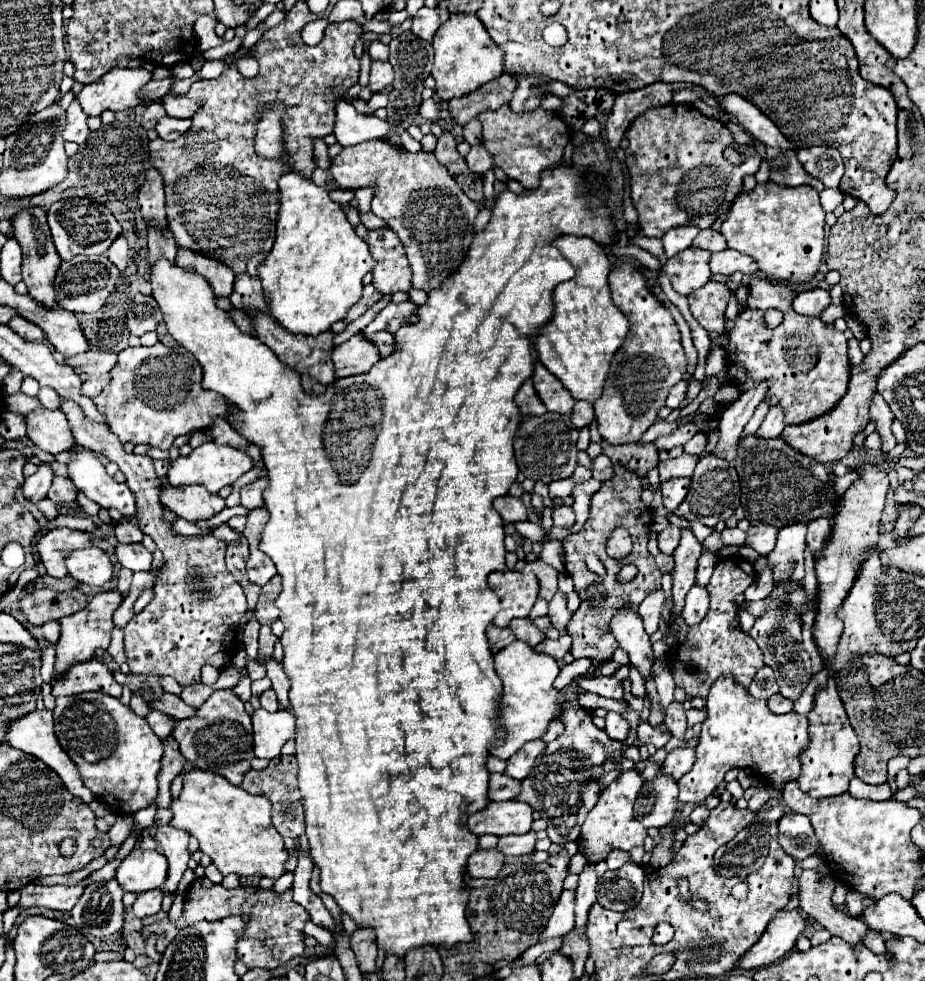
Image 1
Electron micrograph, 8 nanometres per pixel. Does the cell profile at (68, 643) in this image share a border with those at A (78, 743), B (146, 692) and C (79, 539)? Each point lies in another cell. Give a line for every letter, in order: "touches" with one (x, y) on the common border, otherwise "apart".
A: apart
B: apart
C: apart

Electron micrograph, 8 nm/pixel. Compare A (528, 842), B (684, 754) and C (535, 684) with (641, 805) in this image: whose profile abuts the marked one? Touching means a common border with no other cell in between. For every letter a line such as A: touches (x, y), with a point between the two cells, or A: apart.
A: apart
B: touches (668, 776)
C: apart

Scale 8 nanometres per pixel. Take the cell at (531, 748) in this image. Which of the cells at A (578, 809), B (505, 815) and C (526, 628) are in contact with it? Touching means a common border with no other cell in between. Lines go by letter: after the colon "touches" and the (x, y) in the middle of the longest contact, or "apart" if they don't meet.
A: touches (534, 762)
B: apart
C: apart

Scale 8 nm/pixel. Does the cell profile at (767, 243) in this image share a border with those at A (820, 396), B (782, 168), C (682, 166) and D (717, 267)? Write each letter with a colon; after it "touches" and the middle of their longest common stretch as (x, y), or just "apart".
A: touches (779, 281)
B: touches (795, 186)
C: touches (733, 201)
D: touches (746, 254)

